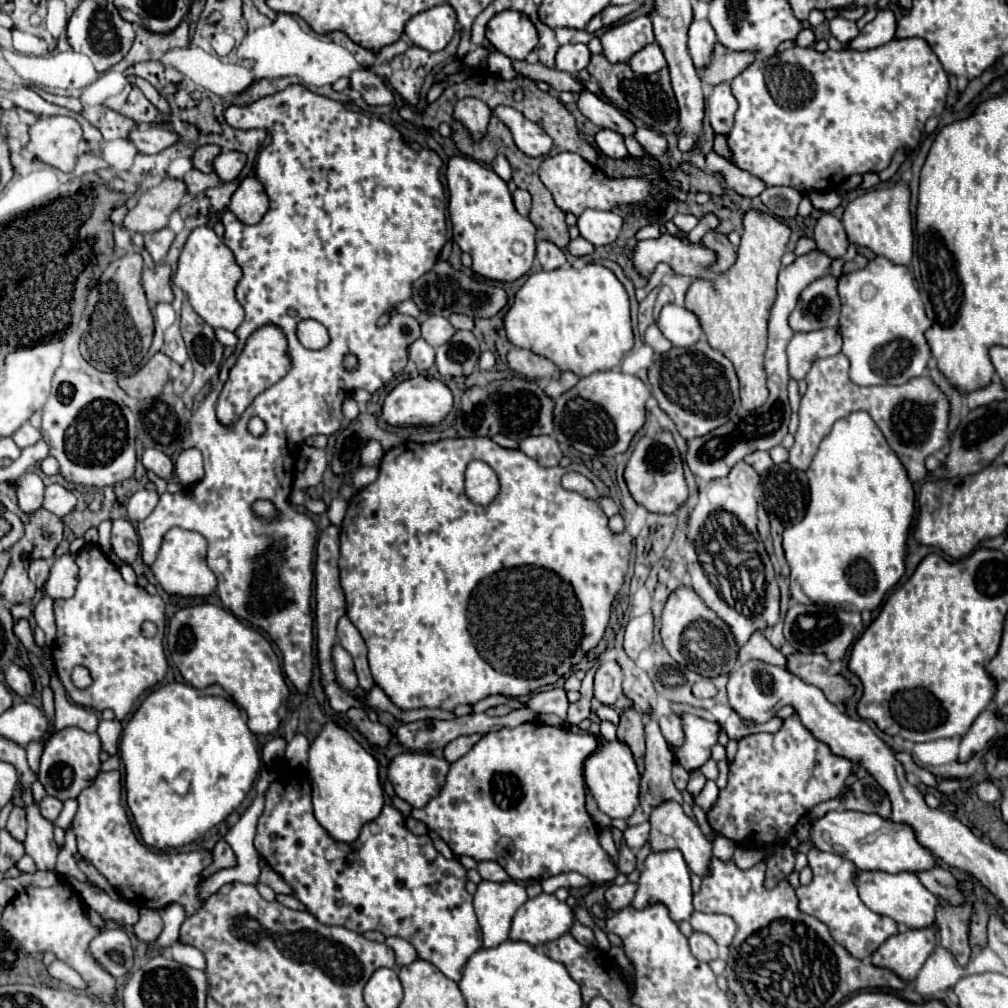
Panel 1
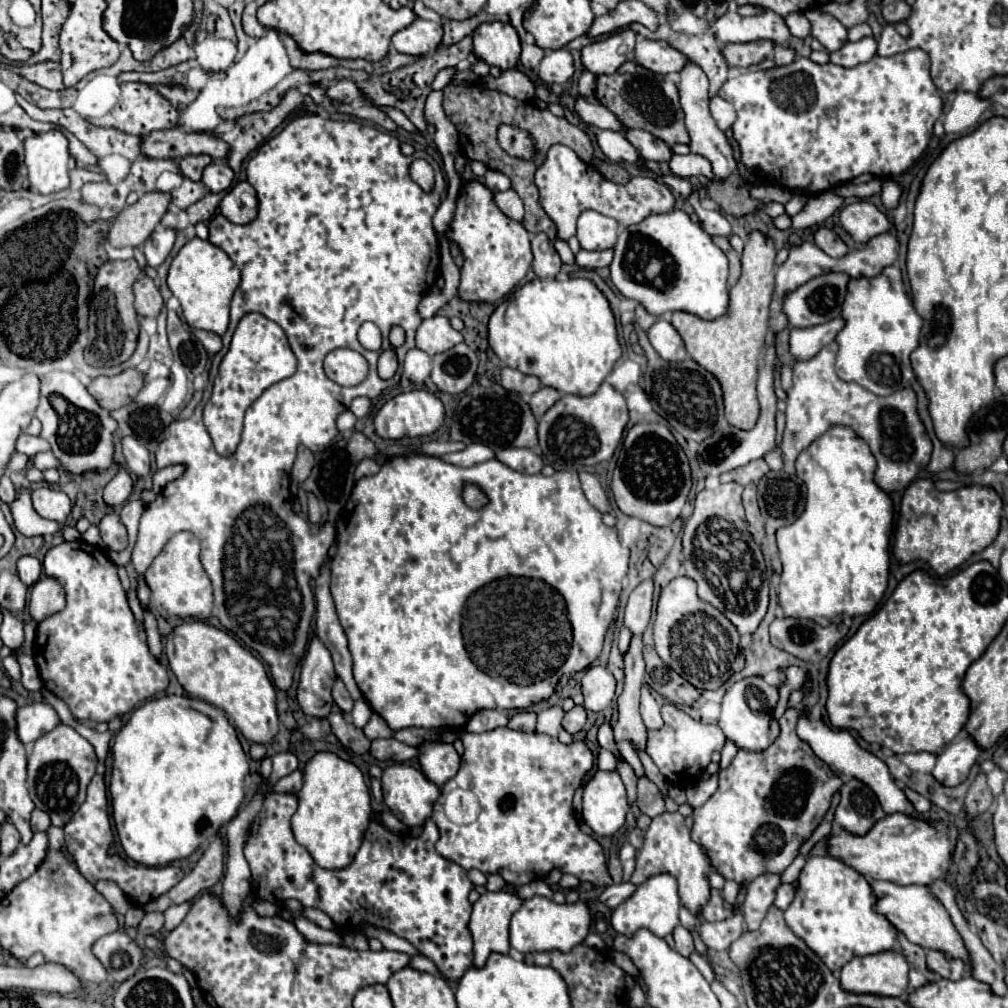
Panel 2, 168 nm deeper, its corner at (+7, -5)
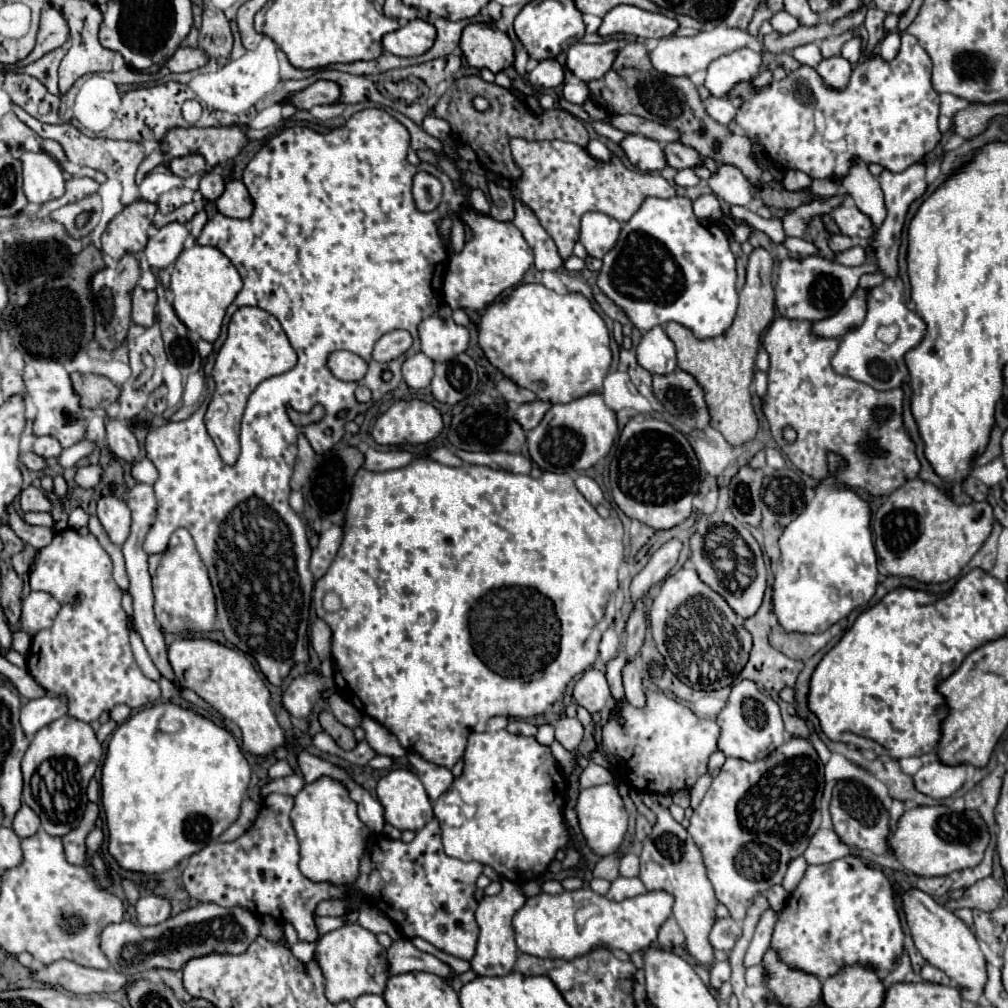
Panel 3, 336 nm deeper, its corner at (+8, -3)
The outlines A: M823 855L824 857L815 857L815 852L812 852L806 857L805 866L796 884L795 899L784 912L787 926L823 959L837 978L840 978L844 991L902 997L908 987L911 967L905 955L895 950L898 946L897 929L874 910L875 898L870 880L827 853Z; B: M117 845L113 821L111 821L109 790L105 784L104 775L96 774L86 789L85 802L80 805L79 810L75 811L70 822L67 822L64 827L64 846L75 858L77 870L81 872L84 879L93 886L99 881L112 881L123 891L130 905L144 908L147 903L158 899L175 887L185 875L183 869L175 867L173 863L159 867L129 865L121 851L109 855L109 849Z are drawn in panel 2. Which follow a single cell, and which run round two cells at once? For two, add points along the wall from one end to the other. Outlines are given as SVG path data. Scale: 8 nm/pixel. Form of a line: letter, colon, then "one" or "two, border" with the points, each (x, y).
A: two, border (894, 949), (890, 948), (877, 953), (854, 957), (839, 971), (840, 977)
B: one

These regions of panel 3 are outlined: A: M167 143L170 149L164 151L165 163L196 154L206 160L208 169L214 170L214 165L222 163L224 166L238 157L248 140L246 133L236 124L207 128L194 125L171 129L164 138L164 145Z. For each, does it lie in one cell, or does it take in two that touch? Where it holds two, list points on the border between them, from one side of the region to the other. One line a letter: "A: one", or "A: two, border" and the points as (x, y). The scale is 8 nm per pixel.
A: one

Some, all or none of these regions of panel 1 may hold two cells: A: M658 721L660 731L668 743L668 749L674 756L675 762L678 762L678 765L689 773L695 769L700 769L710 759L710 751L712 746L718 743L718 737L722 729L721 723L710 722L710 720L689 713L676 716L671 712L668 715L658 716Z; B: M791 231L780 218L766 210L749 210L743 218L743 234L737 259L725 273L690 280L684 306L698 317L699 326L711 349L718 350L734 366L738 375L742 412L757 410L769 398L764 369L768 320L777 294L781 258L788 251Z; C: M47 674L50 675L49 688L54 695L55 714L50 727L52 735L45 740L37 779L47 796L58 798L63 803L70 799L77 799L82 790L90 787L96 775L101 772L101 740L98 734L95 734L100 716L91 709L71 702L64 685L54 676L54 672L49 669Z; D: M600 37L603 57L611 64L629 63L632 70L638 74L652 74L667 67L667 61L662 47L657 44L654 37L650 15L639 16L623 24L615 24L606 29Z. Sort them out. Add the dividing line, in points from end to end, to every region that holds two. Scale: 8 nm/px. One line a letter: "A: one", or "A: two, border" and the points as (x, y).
A: two, border (680, 716), (682, 743), (679, 746), (668, 743)
B: one
C: two, border (94, 733), (86, 731), (81, 727), (68, 726), (56, 730), (52, 734)
D: two, border (655, 41), (644, 45), (629, 62)

